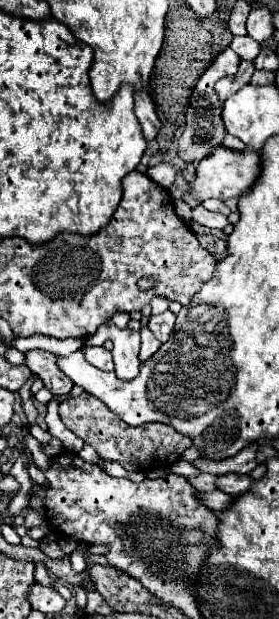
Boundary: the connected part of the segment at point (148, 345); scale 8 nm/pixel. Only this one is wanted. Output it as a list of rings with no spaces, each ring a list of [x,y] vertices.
[[[140,328],[140,338],[142,338],[142,344],[140,344],[138,358],[140,362],[146,362],[160,348],[160,342],[154,338],[154,334],[150,334],[148,328]]]

